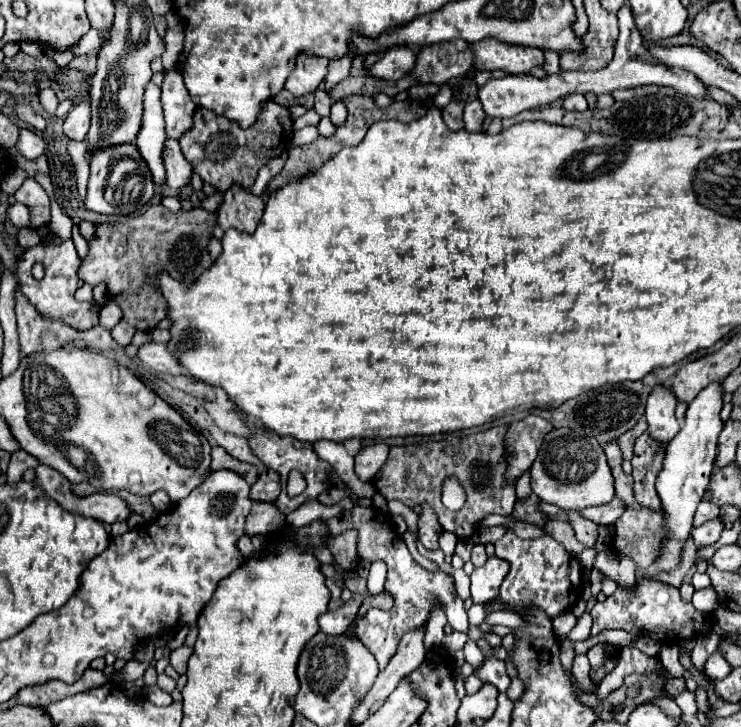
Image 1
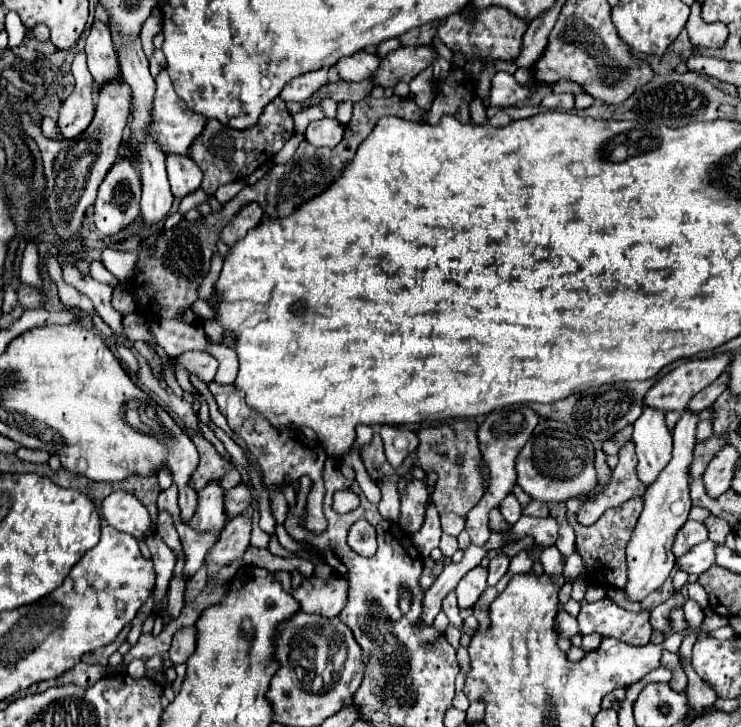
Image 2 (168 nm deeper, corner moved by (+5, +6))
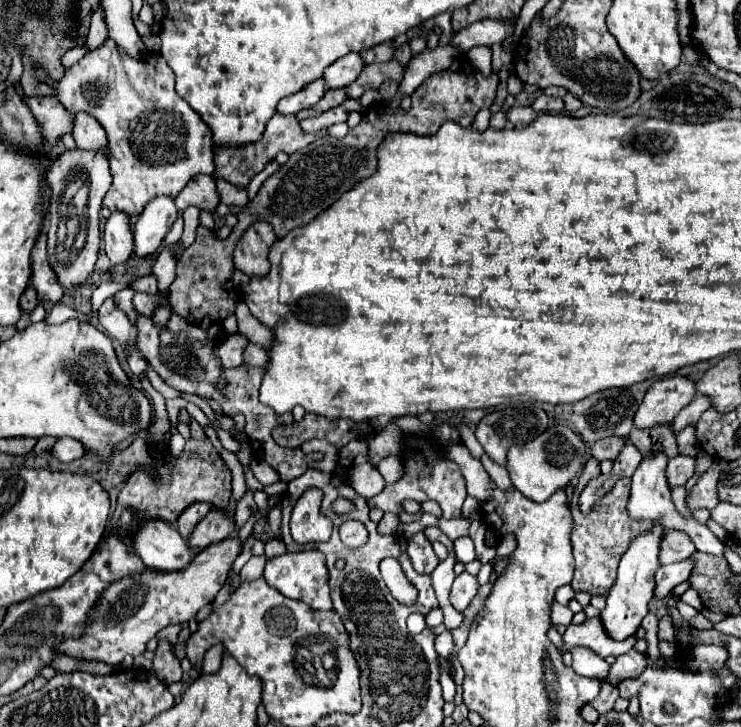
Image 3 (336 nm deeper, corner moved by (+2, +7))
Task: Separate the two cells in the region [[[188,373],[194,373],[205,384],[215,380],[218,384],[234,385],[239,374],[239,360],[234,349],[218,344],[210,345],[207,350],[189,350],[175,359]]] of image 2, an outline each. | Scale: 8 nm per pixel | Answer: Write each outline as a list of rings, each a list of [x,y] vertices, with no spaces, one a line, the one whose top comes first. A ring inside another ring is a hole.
[[[207,342],[207,350],[200,350],[202,352],[209,352],[212,356],[217,358],[219,362],[219,367],[217,368],[217,374],[215,375],[215,380],[218,384],[234,385],[237,375],[239,374],[239,360],[234,349],[225,347],[225,345],[218,344],[210,345]]]
[[[199,350],[186,351],[178,355],[175,361],[185,367],[188,373],[197,375],[207,385],[213,381],[219,367],[219,362],[217,362],[215,356],[212,356],[209,352]]]

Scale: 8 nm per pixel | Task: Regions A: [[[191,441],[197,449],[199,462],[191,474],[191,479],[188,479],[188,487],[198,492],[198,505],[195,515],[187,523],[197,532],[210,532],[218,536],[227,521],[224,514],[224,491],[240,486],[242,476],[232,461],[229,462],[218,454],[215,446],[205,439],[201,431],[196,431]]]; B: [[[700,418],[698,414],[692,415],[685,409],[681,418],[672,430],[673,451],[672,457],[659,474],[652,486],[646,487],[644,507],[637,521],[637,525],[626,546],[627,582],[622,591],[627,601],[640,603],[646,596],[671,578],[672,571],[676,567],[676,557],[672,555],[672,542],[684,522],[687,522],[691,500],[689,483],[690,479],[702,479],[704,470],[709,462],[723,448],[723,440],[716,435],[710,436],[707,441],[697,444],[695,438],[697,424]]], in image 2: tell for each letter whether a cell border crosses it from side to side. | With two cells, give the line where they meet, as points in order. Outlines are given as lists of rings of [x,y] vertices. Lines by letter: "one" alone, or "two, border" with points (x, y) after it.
A: two, border (224, 490), (215, 482), (210, 482), (198, 493)
B: two, border (696, 443), (692, 448), (692, 458), (687, 466), (687, 474), (690, 478)

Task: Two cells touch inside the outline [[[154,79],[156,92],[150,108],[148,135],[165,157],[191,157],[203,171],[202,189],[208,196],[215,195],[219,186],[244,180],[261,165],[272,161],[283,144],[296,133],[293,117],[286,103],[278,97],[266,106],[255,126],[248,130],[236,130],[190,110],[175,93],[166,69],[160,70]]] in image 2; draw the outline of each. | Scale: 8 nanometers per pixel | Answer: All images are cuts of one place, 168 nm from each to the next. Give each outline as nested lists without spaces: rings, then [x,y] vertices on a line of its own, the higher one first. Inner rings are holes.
[[[166,69],[160,70],[154,79],[156,92],[152,108],[150,108],[148,135],[151,137],[152,142],[159,146],[165,157],[190,157],[191,145],[194,145],[195,140],[201,136],[208,119],[190,110],[187,104],[177,96],[172,86],[171,77],[168,77]]]
[[[278,97],[266,106],[257,124],[248,130],[236,130],[215,119],[208,119],[201,136],[190,148],[191,160],[203,171],[203,191],[208,196],[215,195],[219,186],[244,180],[261,165],[272,161],[273,156],[295,133],[293,117],[286,103]]]

